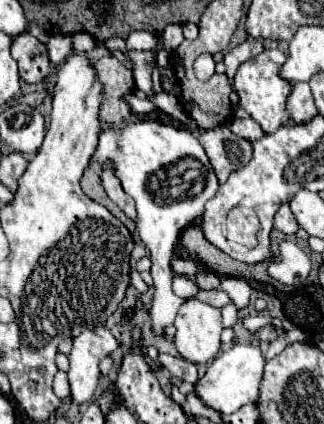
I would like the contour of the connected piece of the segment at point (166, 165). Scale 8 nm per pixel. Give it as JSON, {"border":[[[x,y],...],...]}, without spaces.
{"border":[[[127,120],[123,126],[103,126],[99,146],[93,154],[93,164],[115,164],[123,190],[135,198],[137,232],[141,242],[151,252],[151,276],[155,280],[155,298],[151,306],[153,332],[163,336],[163,328],[173,324],[179,306],[186,300],[175,296],[171,290],[171,254],[179,234],[187,224],[197,220],[205,202],[219,190],[217,176],[199,140],[185,128],[173,128],[151,120]]]}

